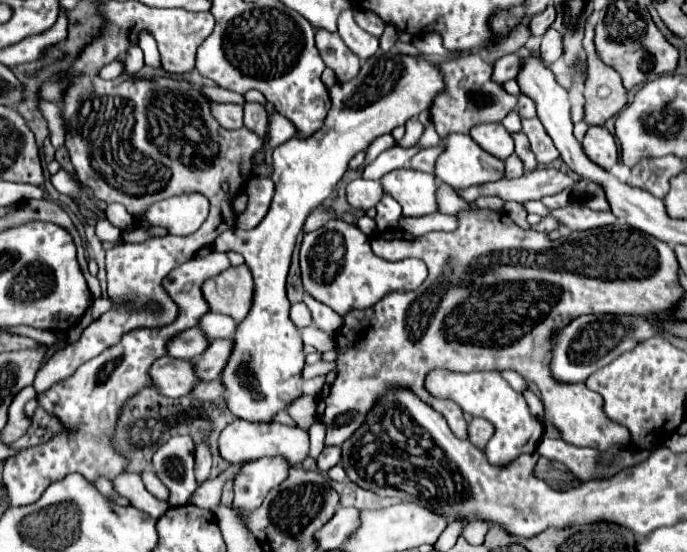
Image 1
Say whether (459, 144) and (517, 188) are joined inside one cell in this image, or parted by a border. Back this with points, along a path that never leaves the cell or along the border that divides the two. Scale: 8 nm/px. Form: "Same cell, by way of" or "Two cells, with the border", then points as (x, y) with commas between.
Two cells, with the border (454, 188), (462, 189), (467, 188), (468, 186), (482, 185), (483, 183), (500, 181), (501, 179), (505, 178)

